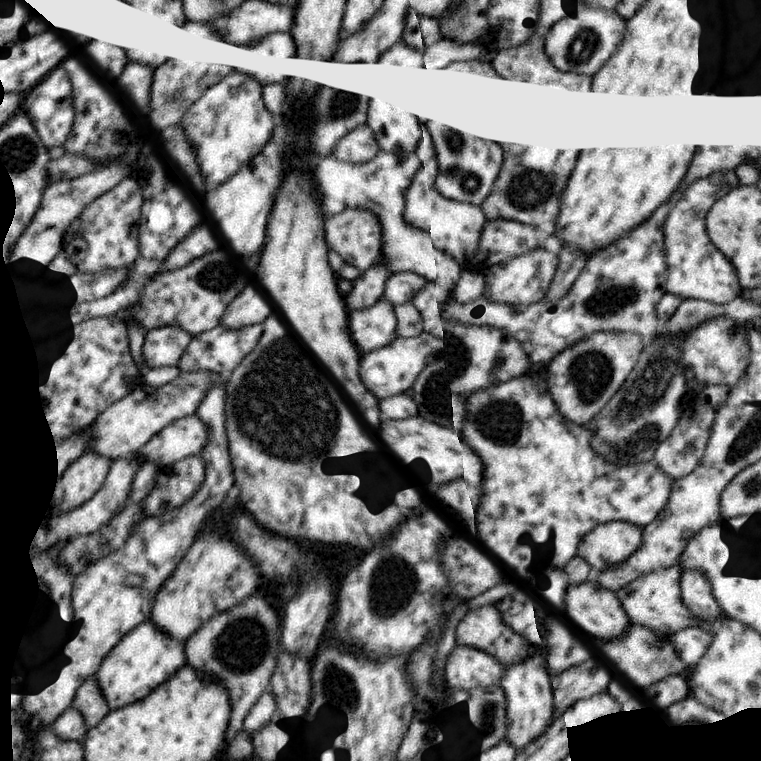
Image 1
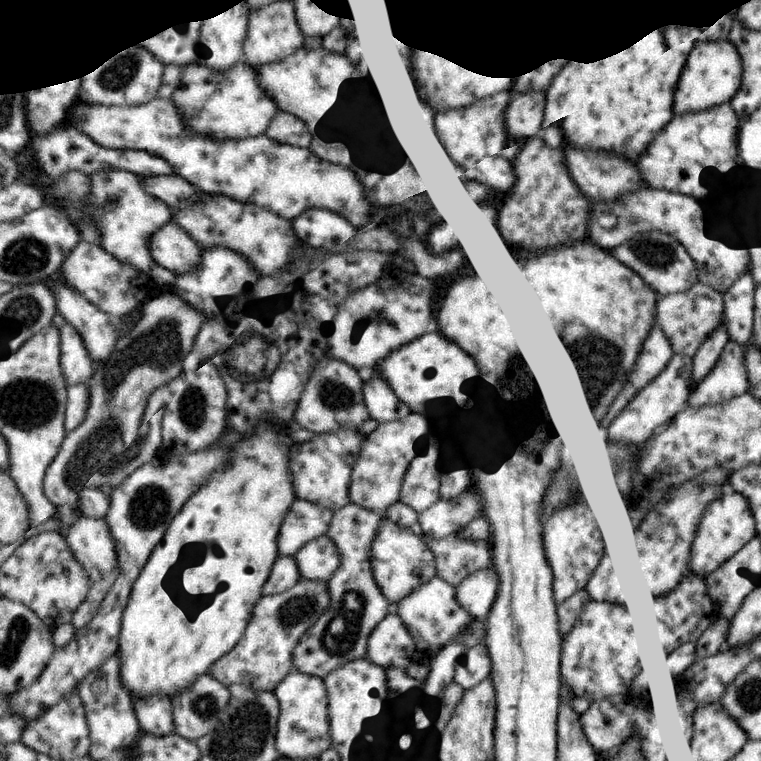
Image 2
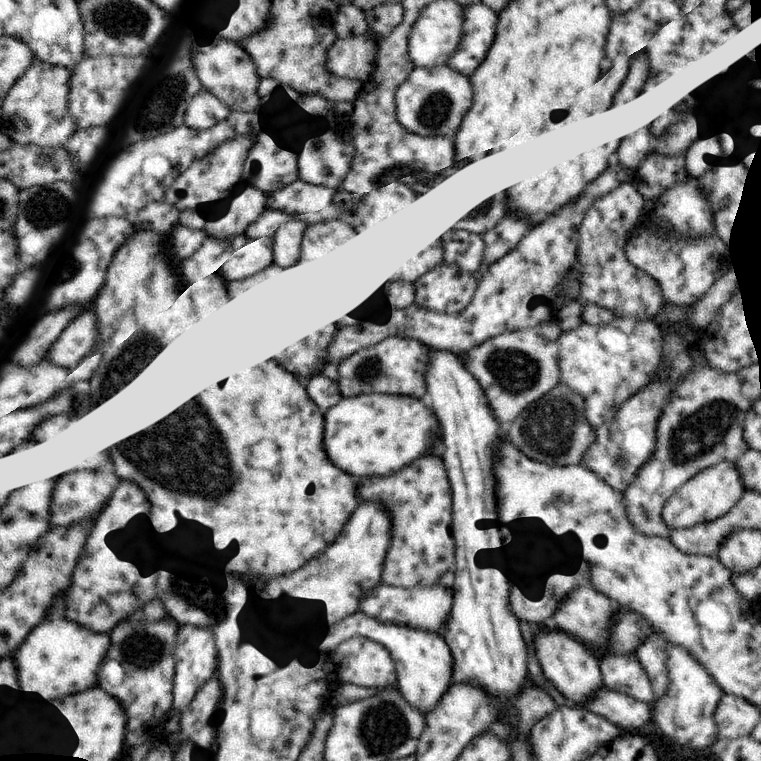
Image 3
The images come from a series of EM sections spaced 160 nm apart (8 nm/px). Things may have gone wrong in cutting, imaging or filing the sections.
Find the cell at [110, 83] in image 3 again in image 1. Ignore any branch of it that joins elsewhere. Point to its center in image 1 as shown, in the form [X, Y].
[179, 84]

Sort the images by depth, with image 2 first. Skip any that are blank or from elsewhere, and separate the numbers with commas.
2, 1, 3

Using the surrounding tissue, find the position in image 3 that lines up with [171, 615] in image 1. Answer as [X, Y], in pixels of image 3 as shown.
[73, 619]

